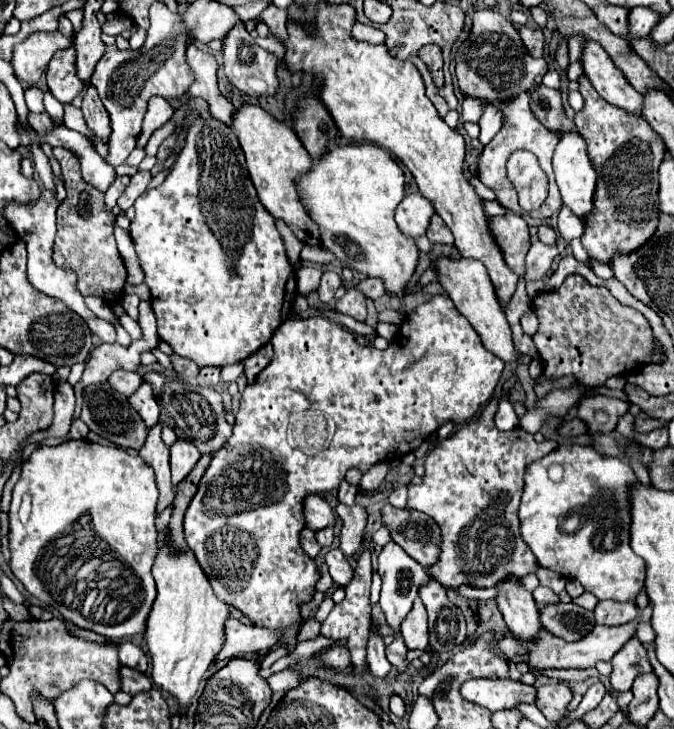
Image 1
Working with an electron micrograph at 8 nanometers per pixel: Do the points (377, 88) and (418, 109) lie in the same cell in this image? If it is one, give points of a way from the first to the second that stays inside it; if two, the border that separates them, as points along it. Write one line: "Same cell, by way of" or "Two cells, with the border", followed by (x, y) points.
Same cell, by way of (394, 110)

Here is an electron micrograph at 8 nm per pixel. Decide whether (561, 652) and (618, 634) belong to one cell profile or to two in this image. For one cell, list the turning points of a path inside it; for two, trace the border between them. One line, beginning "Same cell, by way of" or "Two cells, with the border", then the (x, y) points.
Same cell, by way of (590, 647)

